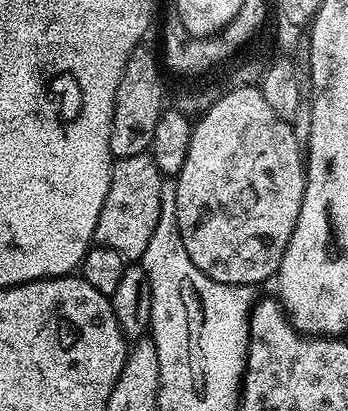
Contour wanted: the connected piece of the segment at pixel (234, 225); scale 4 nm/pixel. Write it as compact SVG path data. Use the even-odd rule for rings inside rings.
M254 85L234 87L227 94L219 95L216 102L194 122L189 139L189 151L185 155L185 163L181 171L174 178L175 194L177 195L177 223L181 227L181 239L185 243L185 251L189 251L189 259L209 279L226 285L250 285L259 287L262 281L267 281L279 272L279 264L285 255L285 247L293 235L293 227L297 227L297 215L301 211L301 199L307 186L307 171L305 168L305 153L299 149L294 133L291 130L292 122L279 117L269 103L265 103L265 95Z

